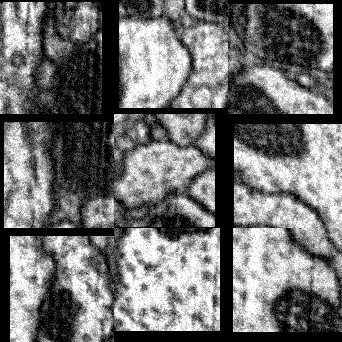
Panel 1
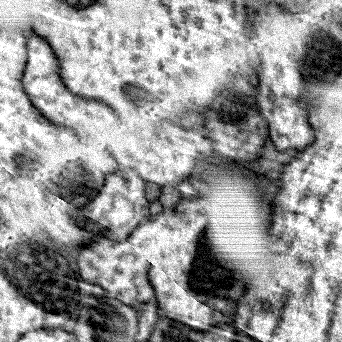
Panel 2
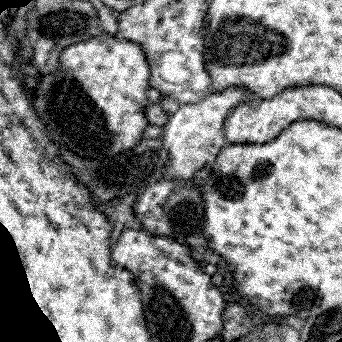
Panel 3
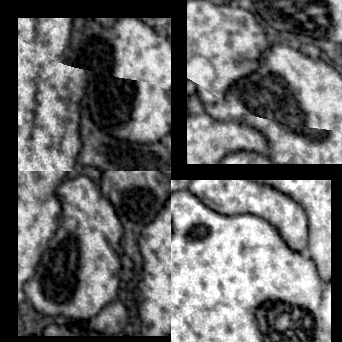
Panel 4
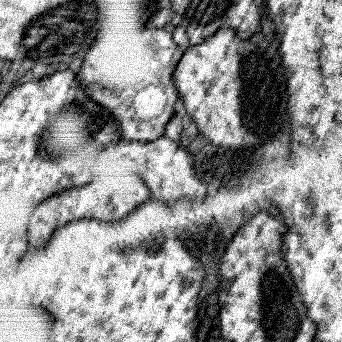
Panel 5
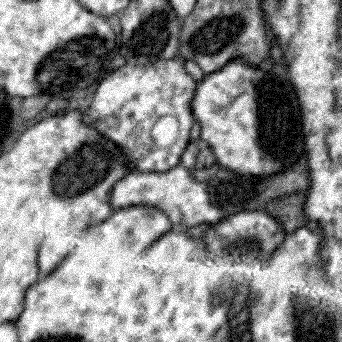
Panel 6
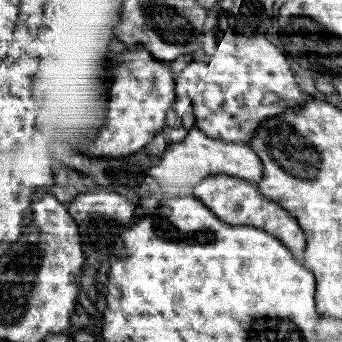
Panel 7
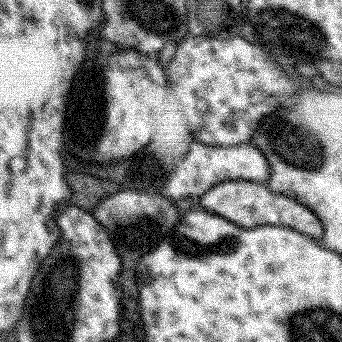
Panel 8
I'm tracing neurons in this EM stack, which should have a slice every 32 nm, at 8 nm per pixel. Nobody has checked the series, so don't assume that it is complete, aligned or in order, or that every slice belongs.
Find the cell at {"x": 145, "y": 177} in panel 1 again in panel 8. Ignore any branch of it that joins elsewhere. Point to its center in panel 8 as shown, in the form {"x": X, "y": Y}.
{"x": 203, "y": 166}

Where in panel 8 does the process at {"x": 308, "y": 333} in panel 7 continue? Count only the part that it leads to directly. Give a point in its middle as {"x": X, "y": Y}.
{"x": 240, "y": 316}

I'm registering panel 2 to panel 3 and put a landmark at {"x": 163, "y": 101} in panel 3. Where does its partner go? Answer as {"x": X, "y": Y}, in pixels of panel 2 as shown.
{"x": 152, "y": 198}

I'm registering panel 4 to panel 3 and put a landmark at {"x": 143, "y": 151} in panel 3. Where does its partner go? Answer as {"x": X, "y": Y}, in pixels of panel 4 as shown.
{"x": 145, "y": 150}

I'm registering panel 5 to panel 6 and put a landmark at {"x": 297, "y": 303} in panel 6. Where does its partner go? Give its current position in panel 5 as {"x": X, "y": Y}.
{"x": 264, "y": 294}

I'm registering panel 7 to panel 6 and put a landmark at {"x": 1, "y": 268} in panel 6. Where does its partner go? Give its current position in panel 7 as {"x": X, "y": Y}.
{"x": 339, "y": 259}

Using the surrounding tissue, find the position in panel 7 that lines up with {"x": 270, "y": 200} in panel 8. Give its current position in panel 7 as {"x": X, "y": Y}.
{"x": 259, "y": 204}

